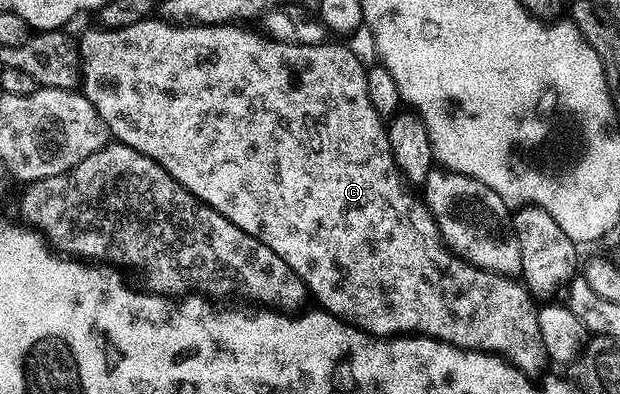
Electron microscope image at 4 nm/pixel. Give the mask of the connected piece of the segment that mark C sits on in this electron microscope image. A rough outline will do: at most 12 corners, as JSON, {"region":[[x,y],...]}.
{"region":[[235,24],[97,26],[119,143],[326,312],[546,364],[453,254],[366,64]]}

